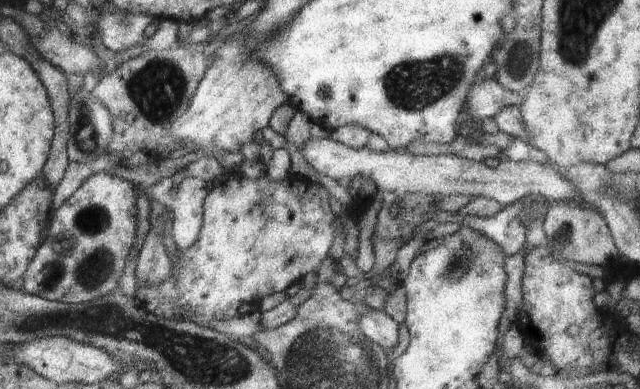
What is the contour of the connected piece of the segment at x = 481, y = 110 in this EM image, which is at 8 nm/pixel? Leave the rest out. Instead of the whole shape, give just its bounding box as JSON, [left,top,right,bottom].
[465,75,523,122]

